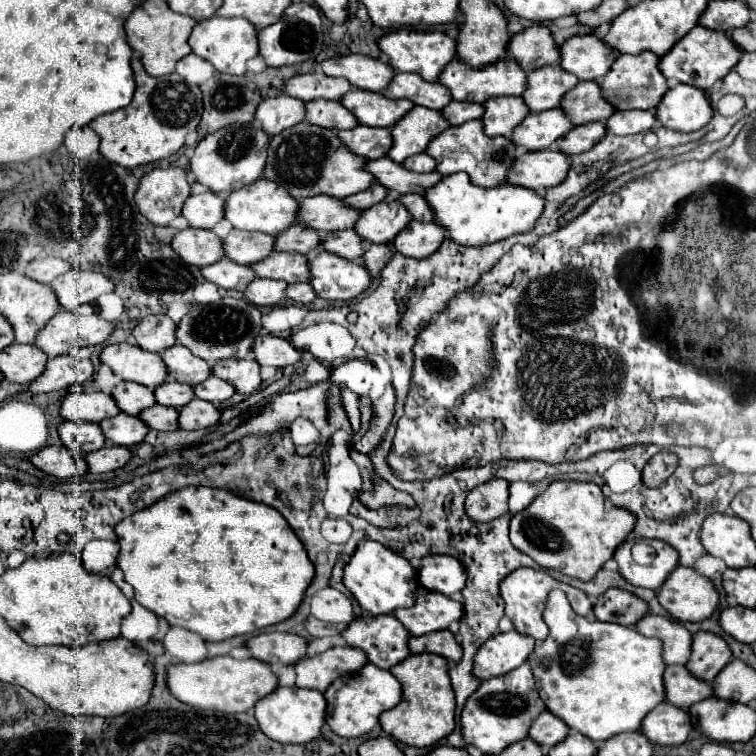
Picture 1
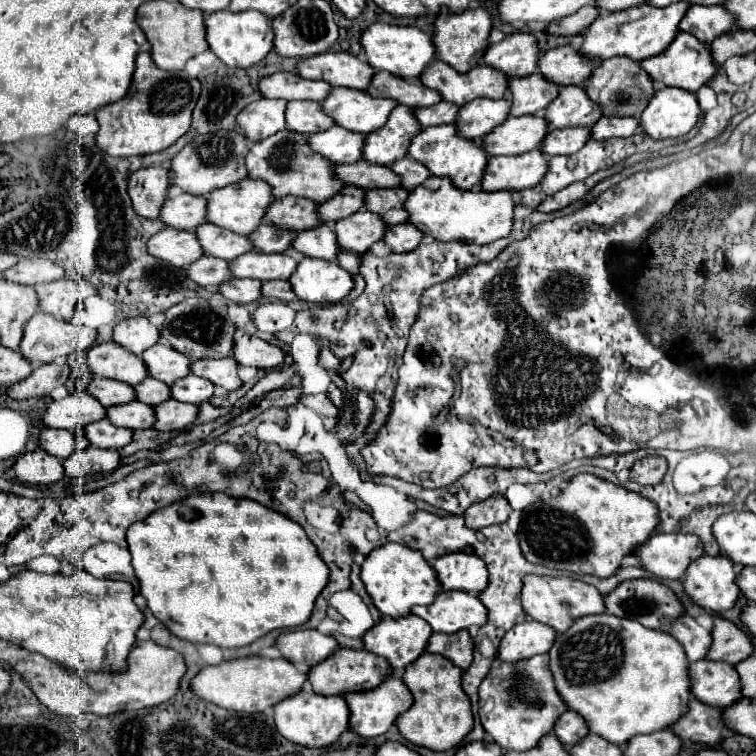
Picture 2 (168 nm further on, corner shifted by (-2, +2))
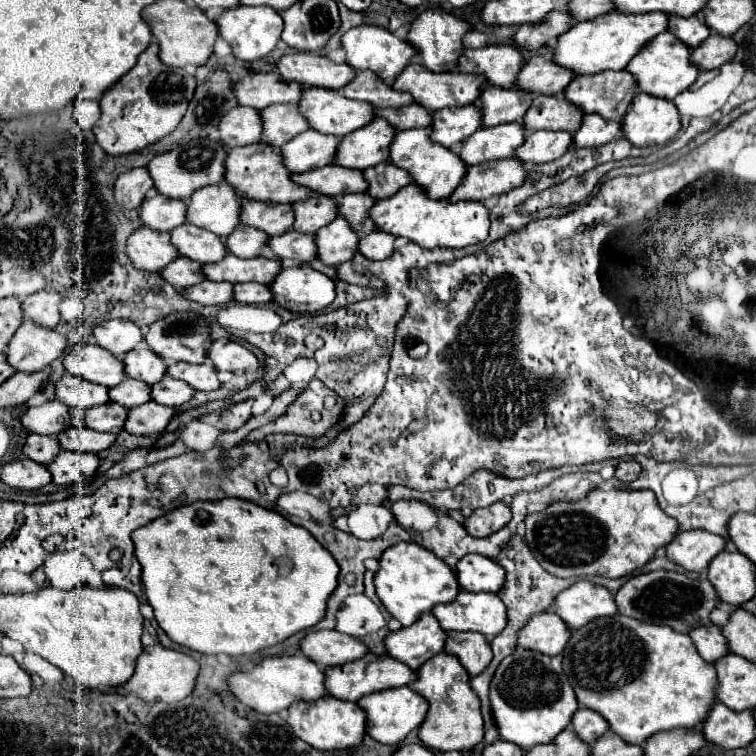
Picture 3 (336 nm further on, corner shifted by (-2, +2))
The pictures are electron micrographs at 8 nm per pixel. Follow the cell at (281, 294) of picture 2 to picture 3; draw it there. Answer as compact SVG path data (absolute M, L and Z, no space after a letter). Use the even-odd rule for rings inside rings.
M260 282L234 284L234 300L240 304L268 304L272 300L270 288Z

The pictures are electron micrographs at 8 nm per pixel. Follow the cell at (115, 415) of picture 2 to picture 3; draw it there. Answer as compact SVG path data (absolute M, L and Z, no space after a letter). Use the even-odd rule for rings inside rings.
M108 402L102 406L94 406L88 410L72 410L74 418L72 418L72 426L78 428L92 428L92 430L100 430L100 432L114 432L118 434L128 418L128 408L116 402Z

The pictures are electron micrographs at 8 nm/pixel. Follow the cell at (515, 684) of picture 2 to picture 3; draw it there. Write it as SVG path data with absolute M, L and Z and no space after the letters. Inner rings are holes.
M516 648L500 662L490 682L490 706L502 740L530 750L542 740L554 740L568 726L572 714L578 710L578 700L560 662L560 656L536 654L522 648Z

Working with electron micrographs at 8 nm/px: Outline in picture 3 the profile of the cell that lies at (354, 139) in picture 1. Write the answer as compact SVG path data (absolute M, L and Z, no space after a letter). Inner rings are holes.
M306 130L280 148L284 166L292 172L308 172L334 164L340 138Z

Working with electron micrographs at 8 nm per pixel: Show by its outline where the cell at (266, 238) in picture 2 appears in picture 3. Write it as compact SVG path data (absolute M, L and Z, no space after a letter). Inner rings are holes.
M240 224L238 230L234 230L234 234L228 236L226 248L228 248L228 252L232 252L236 256L254 258L254 256L260 256L260 250L262 250L262 246L266 246L268 238L270 236L264 234L262 230L258 230L254 226ZM244 250L248 250L248 252L244 252Z

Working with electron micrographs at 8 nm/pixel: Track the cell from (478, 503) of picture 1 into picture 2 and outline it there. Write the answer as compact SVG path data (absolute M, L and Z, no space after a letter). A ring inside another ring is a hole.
M502 494L490 496L486 502L480 504L472 504L466 512L464 512L464 520L466 526L472 530L482 530L486 526L492 524L502 524L508 520L512 508L508 504L508 500Z

